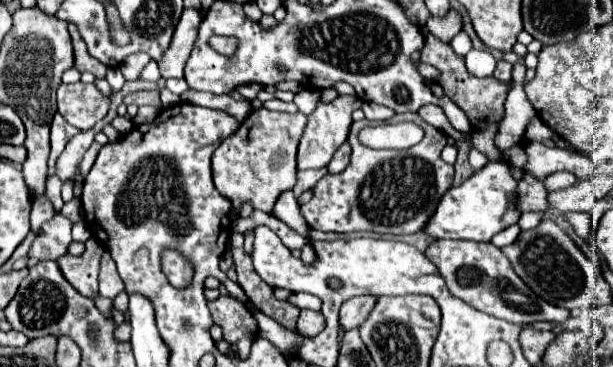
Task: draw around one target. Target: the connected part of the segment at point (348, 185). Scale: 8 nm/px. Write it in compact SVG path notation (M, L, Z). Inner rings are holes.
M413 113L395 115L391 121L415 121L415 123L419 123L423 127L423 131L425 131L423 141L413 145L413 147L409 147L409 151L375 151L375 149L369 149L369 147L361 145L357 141L357 133L365 125L377 125L377 121L367 121L367 119L355 121L351 125L349 139L347 139L347 143L353 149L347 169L343 173L339 173L339 175L325 175L317 183L317 187L313 187L313 199L309 203L301 205L301 213L303 213L303 217L305 217L305 221L307 221L307 225L311 229L335 231L335 233L373 231L373 233L381 233L381 235L383 233L403 235L403 233L417 233L427 225L427 221L435 213L435 207L437 207L439 199L451 187L451 181L453 181L453 165L449 165L449 163L445 163L441 159L441 149L447 145L447 137L445 137L445 133L441 133L439 129L427 125L419 115L413 115ZM397 171L401 173L399 175L401 187L383 187L383 183L387 183L389 179L397 179Z

